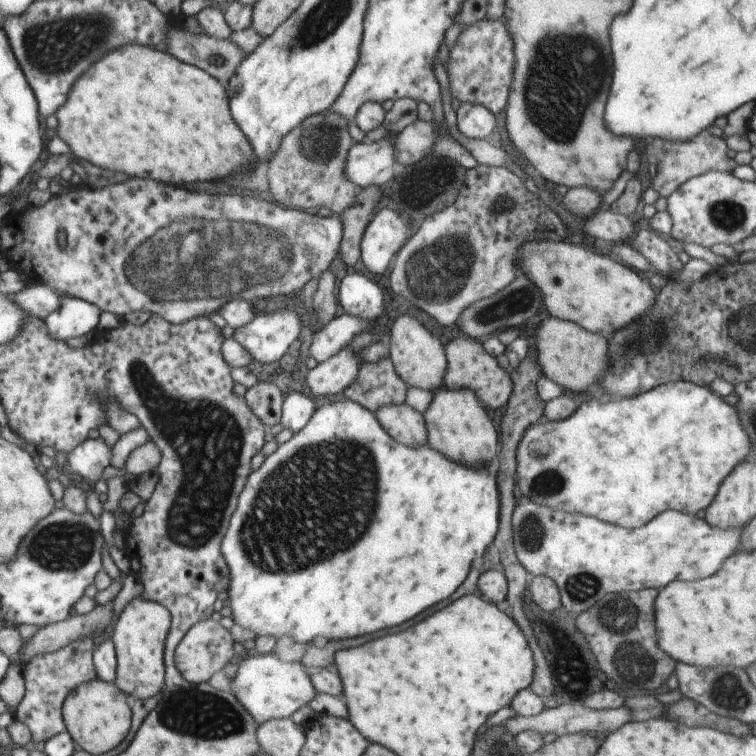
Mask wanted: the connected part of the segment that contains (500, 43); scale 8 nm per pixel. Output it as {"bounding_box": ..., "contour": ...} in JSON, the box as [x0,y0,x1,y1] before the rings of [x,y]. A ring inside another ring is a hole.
{"bounding_box":[448,16,513,114],"contour":[[[503,16],[494,21],[484,18],[460,34],[448,62],[452,98],[458,98],[462,103],[480,103],[494,114],[504,111],[512,73],[513,44]]]}

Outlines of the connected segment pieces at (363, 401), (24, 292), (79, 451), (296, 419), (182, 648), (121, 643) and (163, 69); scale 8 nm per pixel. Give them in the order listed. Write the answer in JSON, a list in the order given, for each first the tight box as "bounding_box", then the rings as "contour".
[{"bounding_box":[343,358,409,413],"contour":[[[389,358],[378,363],[362,362],[356,380],[343,392],[352,402],[377,413],[386,405],[402,405],[409,389]]]},{"bounding_box":[13,282,62,321],"contour":[[[44,282],[24,286],[13,294],[13,298],[18,308],[21,308],[27,316],[32,315],[43,321],[52,311],[62,306],[62,296],[55,294]]]},{"bounding_box":[65,437,110,488],"contour":[[[88,437],[80,443],[74,451],[67,453],[67,468],[65,474],[80,474],[83,478],[84,488],[94,486],[102,478],[106,466],[110,466],[110,450],[102,437]]]},{"bounding_box":[281,388,316,433],"contour":[[[292,388],[283,400],[281,424],[293,433],[302,430],[316,410],[314,400],[299,388]]]},{"bounding_box":[175,619,234,684],"contour":[[[206,619],[192,625],[175,650],[175,665],[186,681],[198,684],[207,683],[216,672],[230,667],[234,658],[234,644],[231,631],[214,619]]]},{"bounding_box":[111,596,171,699],"contour":[[[142,596],[132,598],[118,617],[111,637],[117,658],[115,685],[134,699],[149,699],[166,682],[166,660],[162,660],[162,652],[166,652],[171,623],[171,612],[166,606]]]},{"bounding_box":[56,45,257,184],"contour":[[[127,45],[120,50],[116,50],[116,52],[110,52],[104,60],[100,60],[100,64],[96,64],[94,74],[84,76],[84,80],[80,80],[80,88],[76,88],[76,92],[72,92],[72,100],[69,96],[63,108],[56,112],[56,116],[59,120],[58,135],[70,147],[74,155],[88,160],[96,166],[114,170],[117,174],[122,172],[122,174],[129,174],[131,177],[152,178],[152,180],[170,182],[170,184],[182,184],[182,182],[184,184],[194,184],[194,182],[212,182],[212,180],[220,180],[220,178],[226,179],[241,170],[246,171],[249,166],[253,166],[253,161],[257,160],[255,150],[231,115],[226,86],[205,70],[186,64],[179,58],[172,56],[171,53],[145,47],[144,45]]]}]

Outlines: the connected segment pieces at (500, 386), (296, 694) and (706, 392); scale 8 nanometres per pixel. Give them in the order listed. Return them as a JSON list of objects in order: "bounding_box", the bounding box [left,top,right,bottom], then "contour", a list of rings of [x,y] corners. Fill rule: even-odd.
[{"bounding_box":[444,336,513,410],"contour":[[[460,336],[445,346],[445,355],[447,356],[447,371],[444,384],[448,390],[470,389],[484,408],[492,408],[492,410],[498,410],[507,404],[513,391],[512,379],[507,372],[498,367],[496,358],[486,352],[482,343]]]},{"bounding_box":[231,652,318,726],"contour":[[[247,652],[247,656],[242,659],[243,661],[234,667],[236,674],[231,684],[232,693],[254,717],[257,726],[270,719],[291,717],[318,693],[312,684],[310,673],[301,660],[286,662],[272,652],[260,655]]]},{"bounding_box":[515,381,753,528],"contour":[[[674,381],[672,384],[660,385],[633,397],[588,400],[564,420],[542,420],[529,426],[521,436],[516,449],[515,459],[518,466],[515,468],[515,476],[522,496],[527,496],[541,507],[565,513],[578,512],[580,515],[594,516],[594,518],[610,522],[610,524],[620,524],[624,528],[636,528],[636,526],[646,524],[648,520],[656,518],[664,510],[680,510],[680,512],[695,515],[699,510],[708,508],[708,505],[714,500],[716,488],[724,480],[724,476],[740,461],[753,458],[752,444],[741,427],[735,408],[723,402],[719,394],[712,392],[707,386],[697,385],[690,381]]]}]

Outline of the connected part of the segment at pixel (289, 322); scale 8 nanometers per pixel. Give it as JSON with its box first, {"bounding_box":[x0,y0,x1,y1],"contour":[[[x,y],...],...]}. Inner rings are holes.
{"bounding_box":[235,306,300,367],"contour":[[[285,306],[270,313],[259,313],[246,326],[235,329],[236,339],[264,367],[273,366],[300,336],[300,317]]]}

